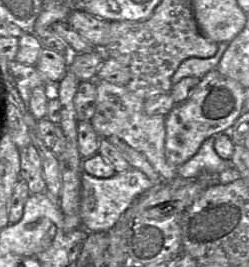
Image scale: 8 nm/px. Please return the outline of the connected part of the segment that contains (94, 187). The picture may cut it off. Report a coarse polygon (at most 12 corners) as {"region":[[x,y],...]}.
{"region":[[134,168],[99,178],[83,171],[79,216],[108,231],[154,185]]}

